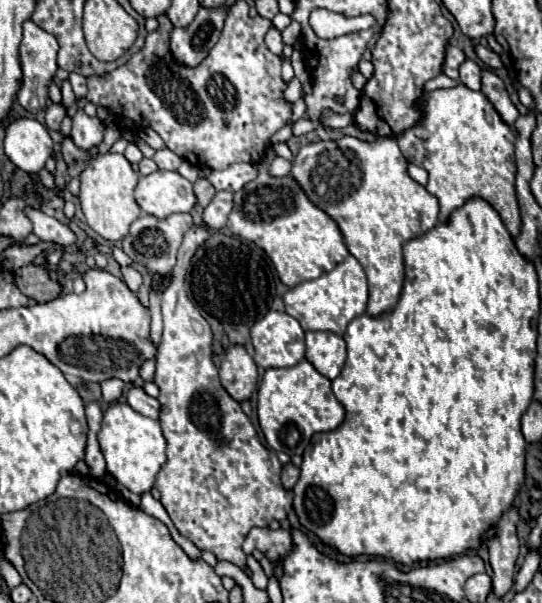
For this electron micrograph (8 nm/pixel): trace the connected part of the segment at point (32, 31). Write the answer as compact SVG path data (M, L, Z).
M27 19L23 23L23 41L21 41L21 47L19 47L23 77L21 77L21 85L19 85L19 91L17 91L17 101L29 113L37 113L45 107L47 85L53 81L53 75L57 71L57 51L59 51L59 43L53 35L49 35L47 31L37 27L31 19Z

